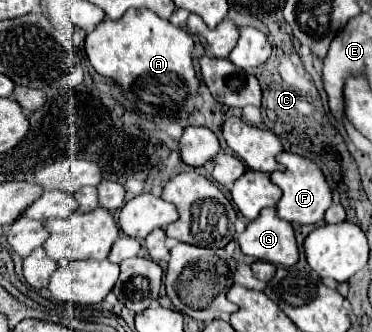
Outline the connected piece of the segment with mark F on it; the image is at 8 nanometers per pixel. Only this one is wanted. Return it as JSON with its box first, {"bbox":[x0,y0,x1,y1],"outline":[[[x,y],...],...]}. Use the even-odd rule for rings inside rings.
{"bbox":[271,150,333,224],"outline":[[[285,150],[277,156],[277,162],[285,166],[283,172],[273,172],[271,174],[271,182],[277,184],[283,190],[283,196],[277,204],[279,218],[283,218],[287,222],[297,222],[297,224],[321,222],[323,214],[331,206],[331,198],[333,198],[331,186],[325,180],[325,174],[321,172],[321,168],[315,162],[311,162],[309,158],[303,158],[299,154],[285,152]]]}

